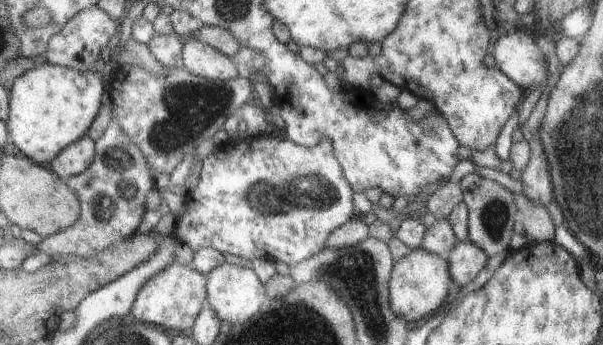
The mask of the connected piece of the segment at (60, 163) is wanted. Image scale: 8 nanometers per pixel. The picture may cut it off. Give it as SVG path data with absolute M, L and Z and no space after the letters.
M83 135L57 154L49 164L50 169L64 180L81 174L95 158L94 144L92 138Z

